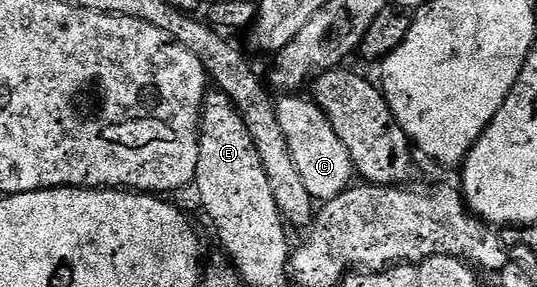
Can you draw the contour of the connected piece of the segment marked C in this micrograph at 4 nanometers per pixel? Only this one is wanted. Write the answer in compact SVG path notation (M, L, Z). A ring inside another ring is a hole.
M283 95L276 100L275 116L280 122L281 131L289 144L290 156L297 166L305 189L309 189L312 200L326 201L337 197L342 191L352 186L351 175L356 169L351 163L349 149L333 133L333 125L325 117L325 113L314 101L299 98L299 95Z

